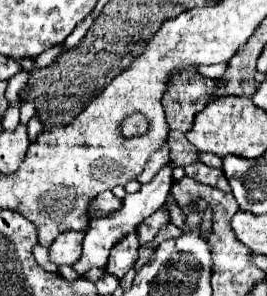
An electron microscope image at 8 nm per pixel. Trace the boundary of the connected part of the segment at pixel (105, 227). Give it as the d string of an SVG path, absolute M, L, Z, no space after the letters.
M164 165L164 167L160 169L160 173L154 177L152 183L142 185L140 191L136 191L136 193L132 193L132 195L126 195L126 197L122 199L122 207L120 207L118 211L114 211L114 213L110 213L110 215L106 215L106 217L100 217L100 219L92 219L90 225L88 225L86 237L84 237L82 257L72 265L72 269L78 273L78 277L84 277L84 275L86 275L90 269L94 269L94 267L104 269L104 265L106 265L106 261L108 261L110 249L112 249L118 241L122 241L128 233L134 233L134 231L138 229L138 225L140 225L146 217L150 217L154 211L158 211L158 209L164 205L170 187L172 187L172 167L170 167L170 165Z

